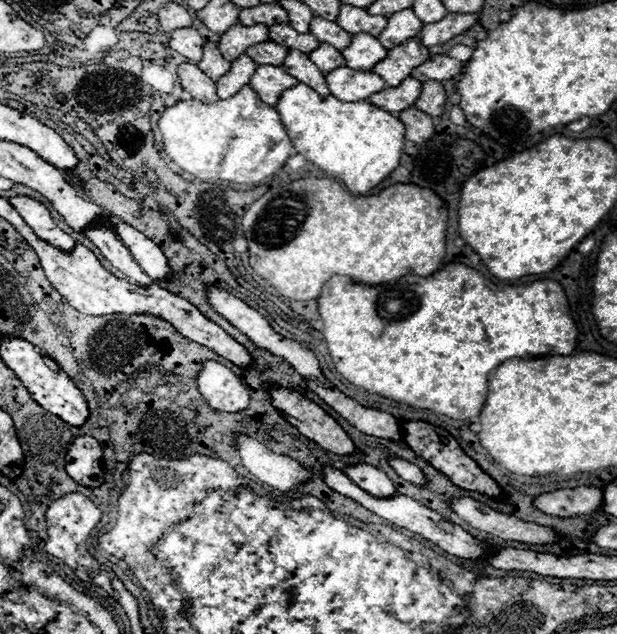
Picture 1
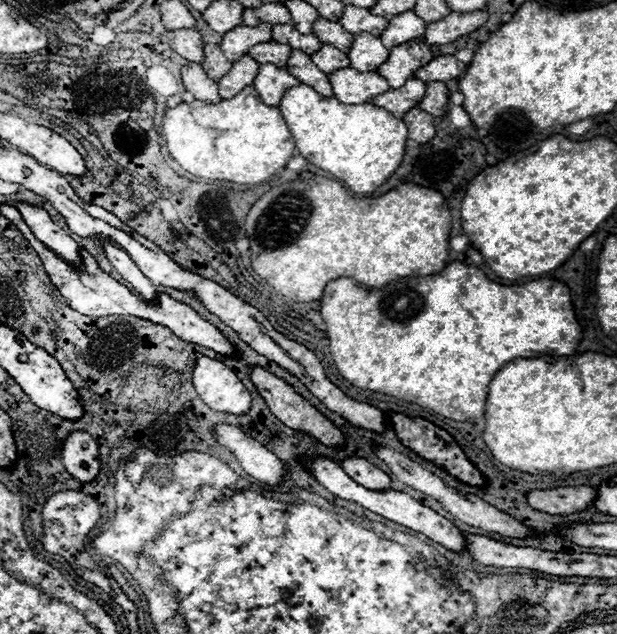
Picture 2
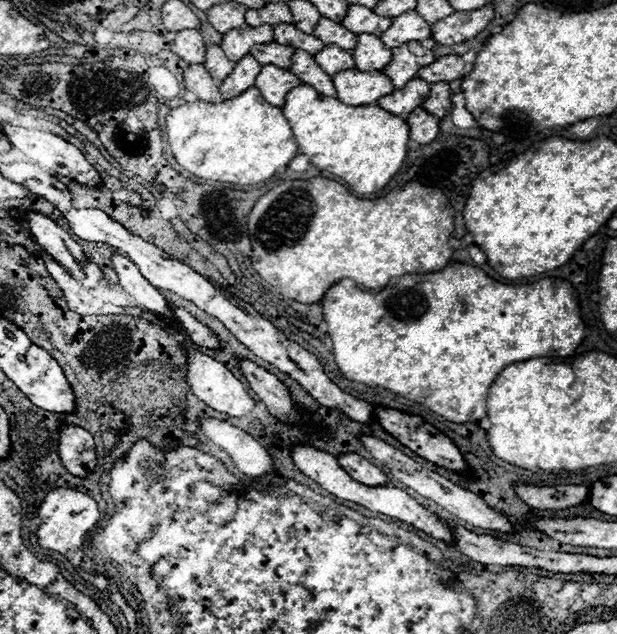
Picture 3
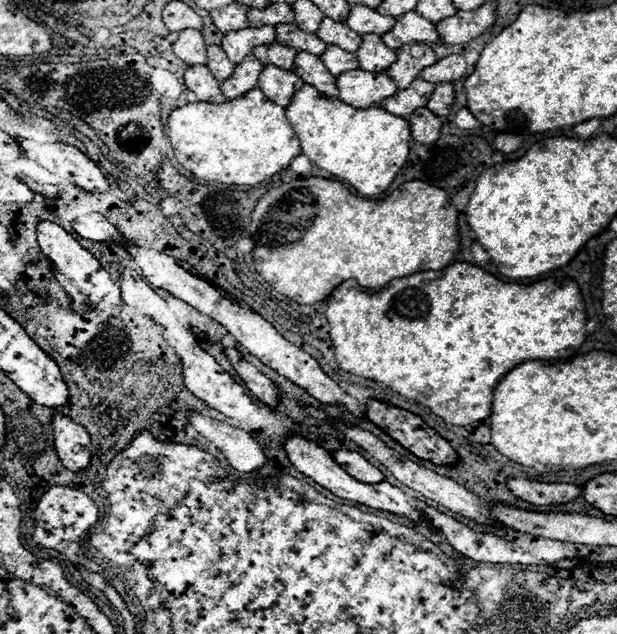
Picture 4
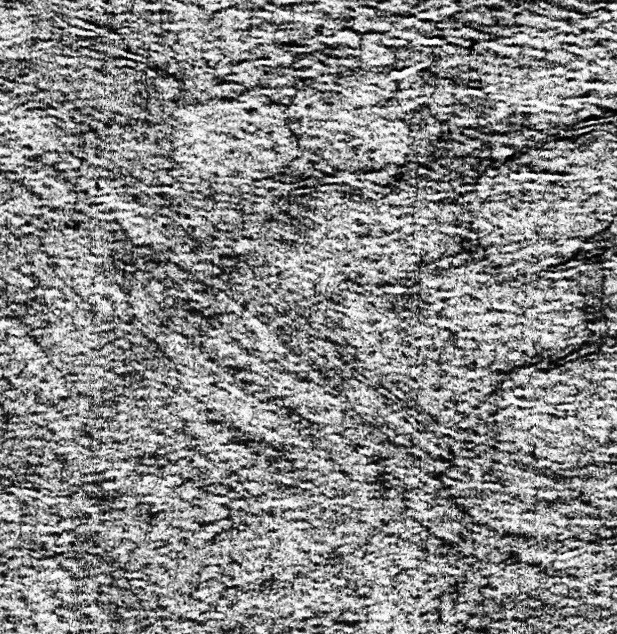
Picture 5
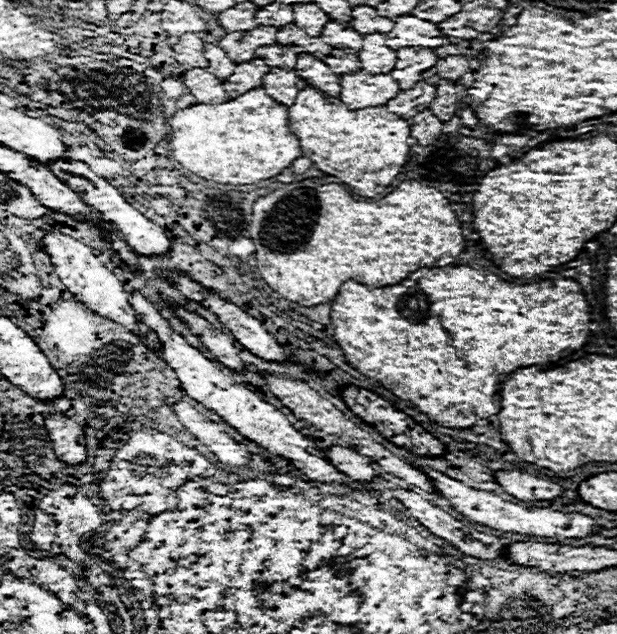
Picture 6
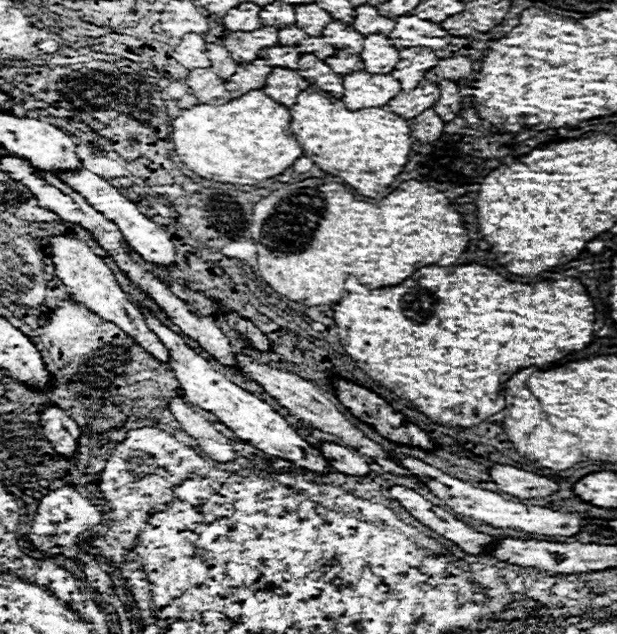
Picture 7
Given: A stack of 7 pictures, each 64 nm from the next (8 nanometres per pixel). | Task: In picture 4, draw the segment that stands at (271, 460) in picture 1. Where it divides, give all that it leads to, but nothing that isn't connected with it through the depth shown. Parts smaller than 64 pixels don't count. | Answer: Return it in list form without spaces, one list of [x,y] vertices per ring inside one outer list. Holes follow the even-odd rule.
[[[198,412],[190,414],[190,422],[208,442],[212,442],[218,450],[224,452],[226,460],[236,472],[252,474],[266,466],[266,456],[262,446],[244,428],[230,426],[222,420]]]

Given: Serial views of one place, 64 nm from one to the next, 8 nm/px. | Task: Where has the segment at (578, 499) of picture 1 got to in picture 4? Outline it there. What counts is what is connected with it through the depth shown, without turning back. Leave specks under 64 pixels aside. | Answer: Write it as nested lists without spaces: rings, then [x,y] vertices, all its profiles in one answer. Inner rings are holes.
[[[524,478],[510,480],[508,488],[512,494],[532,506],[562,506],[582,496],[582,486],[576,484],[542,484]]]

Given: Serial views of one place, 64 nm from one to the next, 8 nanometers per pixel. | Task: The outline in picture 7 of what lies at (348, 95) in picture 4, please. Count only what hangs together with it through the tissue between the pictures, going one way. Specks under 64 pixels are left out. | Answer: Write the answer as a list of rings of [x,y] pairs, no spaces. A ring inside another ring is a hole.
[[[352,72],[350,76],[342,76],[342,84],[344,84],[342,102],[350,110],[386,106],[402,90],[400,82],[390,74]]]

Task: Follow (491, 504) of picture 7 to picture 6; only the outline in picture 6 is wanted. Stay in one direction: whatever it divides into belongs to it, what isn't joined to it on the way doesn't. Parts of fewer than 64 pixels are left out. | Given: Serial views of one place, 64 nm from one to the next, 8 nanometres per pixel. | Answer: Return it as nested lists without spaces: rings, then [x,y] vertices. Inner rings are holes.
[[[424,470],[426,474],[430,474],[430,478],[434,480],[436,488],[440,490],[442,496],[446,496],[450,500],[450,504],[466,518],[470,518],[476,524],[500,530],[500,532],[514,532],[514,534],[524,534],[524,536],[536,536],[536,538],[556,538],[556,540],[566,540],[566,538],[588,538],[592,536],[600,526],[594,518],[584,516],[580,512],[558,512],[552,508],[524,508],[512,502],[502,500],[500,496],[486,492],[486,490],[474,490],[458,480],[452,480],[448,476],[444,476],[442,472],[436,470]]]

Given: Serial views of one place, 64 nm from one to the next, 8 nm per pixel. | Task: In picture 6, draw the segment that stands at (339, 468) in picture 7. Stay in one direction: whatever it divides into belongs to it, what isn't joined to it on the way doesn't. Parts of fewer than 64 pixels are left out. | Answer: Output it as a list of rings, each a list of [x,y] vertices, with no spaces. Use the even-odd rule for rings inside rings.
[[[332,446],[328,448],[328,460],[338,468],[338,472],[350,476],[356,482],[372,482],[376,478],[376,472],[372,468],[372,460],[358,454],[352,448],[344,446]]]

